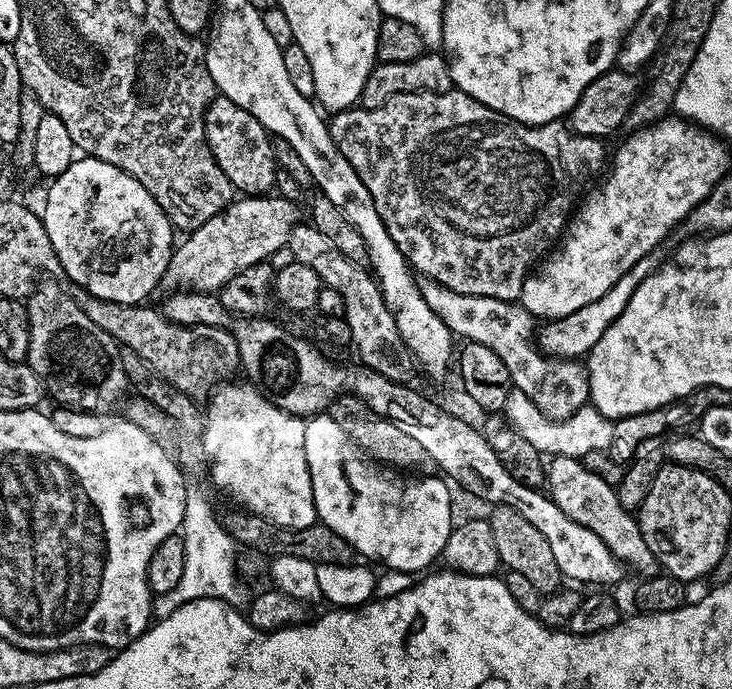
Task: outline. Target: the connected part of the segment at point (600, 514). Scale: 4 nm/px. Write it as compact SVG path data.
M553 456L546 468L546 491L552 500L574 522L594 530L598 538L607 547L608 551L620 561L621 564L632 568L636 572L641 572L641 577L647 578L655 576L658 572L658 565L650 546L640 533L640 526L637 517L633 513L627 512L620 505L616 497L616 489L611 484L602 482L595 474L590 474L583 463L574 456Z

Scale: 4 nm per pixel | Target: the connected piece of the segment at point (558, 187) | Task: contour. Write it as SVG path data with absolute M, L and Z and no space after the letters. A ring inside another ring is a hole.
M459 90L394 94L394 98L390 98L377 108L353 106L345 108L343 112L335 113L331 119L327 121L327 126L334 146L344 155L346 162L350 162L350 166L354 166L354 170L358 170L358 178L362 178L362 182L366 182L366 190L370 190L370 198L374 198L374 206L378 206L378 214L382 218L386 230L390 230L390 238L394 238L398 250L402 250L409 265L421 277L435 280L443 288L449 288L458 294L474 294L486 298L519 301L524 279L528 276L530 269L561 239L582 193L589 187L587 184L596 175L598 175L597 177L601 175L606 164L603 139L578 134L564 122L520 124L509 116L498 114L490 106L482 106L482 102L470 98Z

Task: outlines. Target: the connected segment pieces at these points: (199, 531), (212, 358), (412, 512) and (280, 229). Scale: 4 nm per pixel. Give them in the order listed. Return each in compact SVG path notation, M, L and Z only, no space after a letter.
M184 462L182 466L183 480L186 486L186 507L183 511L183 522L180 537L183 542L183 568L178 585L166 594L153 597L150 608L151 617L160 619L169 617L174 610L188 601L223 600L224 603L237 605L244 596L243 586L238 581L238 569L235 564L236 543L219 522L217 513L213 512L204 494L202 482L206 474L200 467Z
M76 288L74 295L82 314L86 314L86 318L90 318L94 326L106 330L106 334L113 336L117 344L130 347L166 382L170 382L171 386L184 391L190 397L203 397L225 378L231 377L228 375L232 371L237 371L240 363L239 348L227 327L175 324L164 317L163 311L156 309L155 312L154 309L148 308L149 306L103 300L87 292L85 288Z
M326 414L313 415L305 423L304 449L319 523L330 526L334 534L342 534L353 553L361 552L369 556L364 557L369 561L385 564L385 569L409 574L423 573L423 568L443 553L454 527L447 479L423 474L409 478L397 469L376 463Z
M265 194L263 196L244 196L243 198L233 199L232 203L228 205L228 207L223 208L217 216L214 218L210 218L207 222L205 222L202 226L198 226L197 228L192 229L191 232L187 233L183 237L184 241L177 243L175 245L174 251L172 253L171 258L168 260L168 269L164 272L163 283L167 284L176 284L172 286L179 286L184 290L191 290L194 292L211 292L215 293L217 290L224 287L226 282L230 282L230 278L234 278L238 275L242 270L246 270L250 266L254 266L255 264L263 264L269 258L268 256L272 256L275 254L279 248L283 249L288 242L288 234L292 231L293 228L296 227L298 223L298 217L296 217L296 207L297 205L293 203L293 201L284 199L283 196L279 194Z

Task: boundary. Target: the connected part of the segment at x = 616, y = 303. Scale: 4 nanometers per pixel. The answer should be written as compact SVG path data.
M659 251L644 255L597 301L582 306L581 310L576 310L573 314L545 323L546 326L541 332L539 329L536 336L540 351L544 355L552 356L555 359L579 359L585 357L593 348L595 342L598 342L598 339L602 338L602 334L613 324L614 319L622 314L622 310L626 308L626 303L633 296L634 290L650 274L656 272L663 263L664 258L660 255Z

